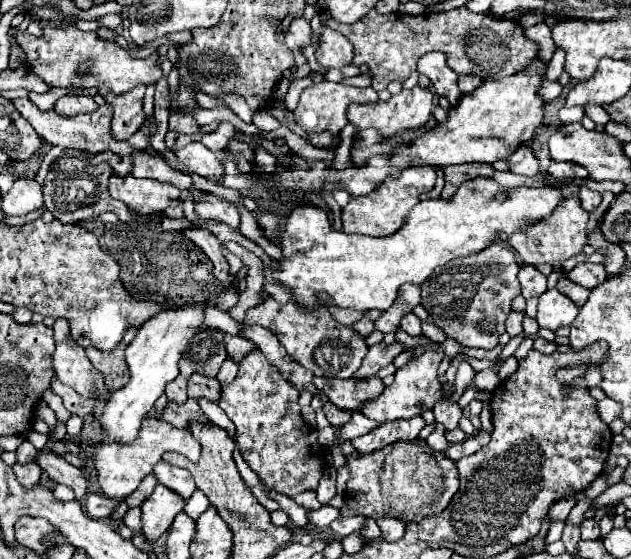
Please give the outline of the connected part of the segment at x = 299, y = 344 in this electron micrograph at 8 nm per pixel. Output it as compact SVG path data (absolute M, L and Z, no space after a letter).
M267 297L263 303L247 311L243 323L269 329L273 335L277 335L279 343L293 361L321 377L349 379L361 367L361 361L367 355L363 337L353 327L337 323L327 309L323 309L323 313L303 313L303 309L295 309L295 305L279 305Z

